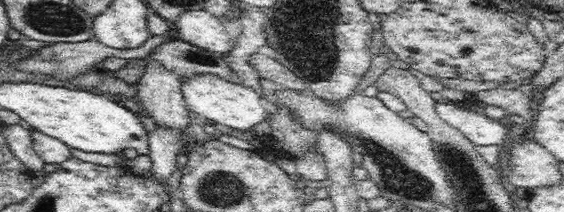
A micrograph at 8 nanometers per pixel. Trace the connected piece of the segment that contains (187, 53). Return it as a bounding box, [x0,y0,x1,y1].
[146,39,240,83]

